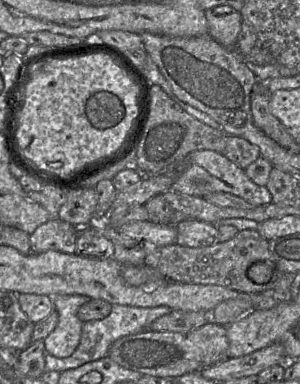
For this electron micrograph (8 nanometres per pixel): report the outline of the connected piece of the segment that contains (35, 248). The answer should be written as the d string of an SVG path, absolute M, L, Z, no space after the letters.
M52 217L30 234L32 253L49 250L75 254L77 229L58 217Z

